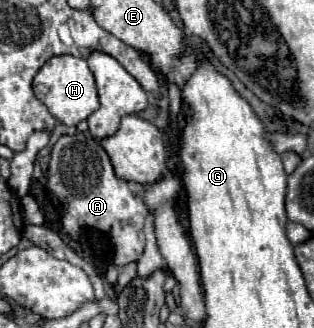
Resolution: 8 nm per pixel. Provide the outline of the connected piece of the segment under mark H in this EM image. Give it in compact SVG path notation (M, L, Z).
M73 55L51 57L35 75L33 91L35 91L37 99L41 99L47 105L51 115L65 125L77 125L79 121L85 121L91 113L95 113L99 109L95 77L91 73L87 61L73 57Z

